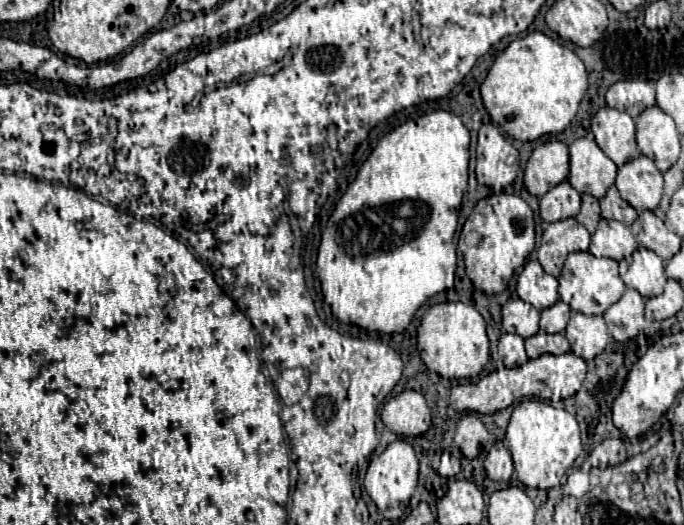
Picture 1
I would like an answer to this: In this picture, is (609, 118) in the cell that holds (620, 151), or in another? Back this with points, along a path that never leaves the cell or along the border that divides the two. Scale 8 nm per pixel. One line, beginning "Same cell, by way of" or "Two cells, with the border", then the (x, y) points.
Same cell, by way of (621, 139)

